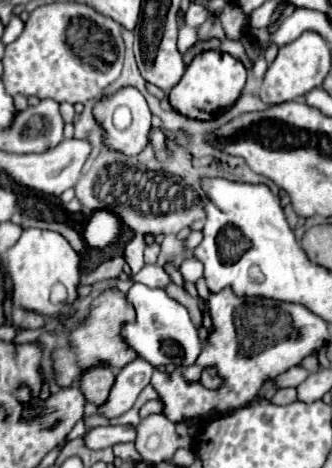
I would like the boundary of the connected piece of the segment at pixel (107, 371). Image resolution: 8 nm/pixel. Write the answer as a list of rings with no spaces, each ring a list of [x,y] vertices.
[[[95,366],[83,374],[79,388],[85,394],[87,402],[103,406],[107,402],[113,382],[115,382],[115,372],[109,366]]]

